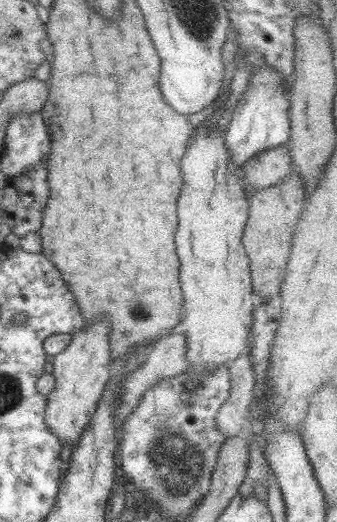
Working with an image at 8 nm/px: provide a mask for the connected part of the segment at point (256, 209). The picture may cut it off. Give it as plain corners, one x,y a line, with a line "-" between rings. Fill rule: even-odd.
297,173
278,184
257,190
253,197
249,197
248,220
242,235
242,244
250,260
254,292
266,304
271,304
277,295
281,295
282,281
291,259
292,233
296,230
305,200
304,181

